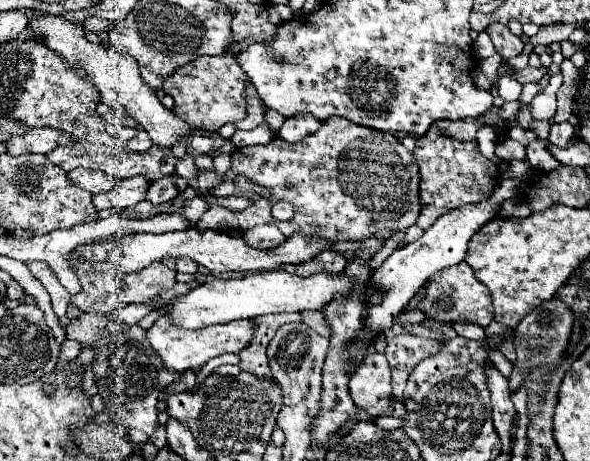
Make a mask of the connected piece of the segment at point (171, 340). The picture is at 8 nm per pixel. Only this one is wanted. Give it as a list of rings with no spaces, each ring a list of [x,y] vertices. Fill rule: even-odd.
[[[156,319],[156,323],[146,331],[146,339],[154,347],[154,351],[160,355],[168,371],[184,373],[186,369],[198,369],[212,357],[218,357],[222,353],[240,353],[252,339],[254,323],[250,319],[244,321],[230,321],[224,325],[214,325],[198,331],[182,331],[178,327],[170,327],[166,319]]]

